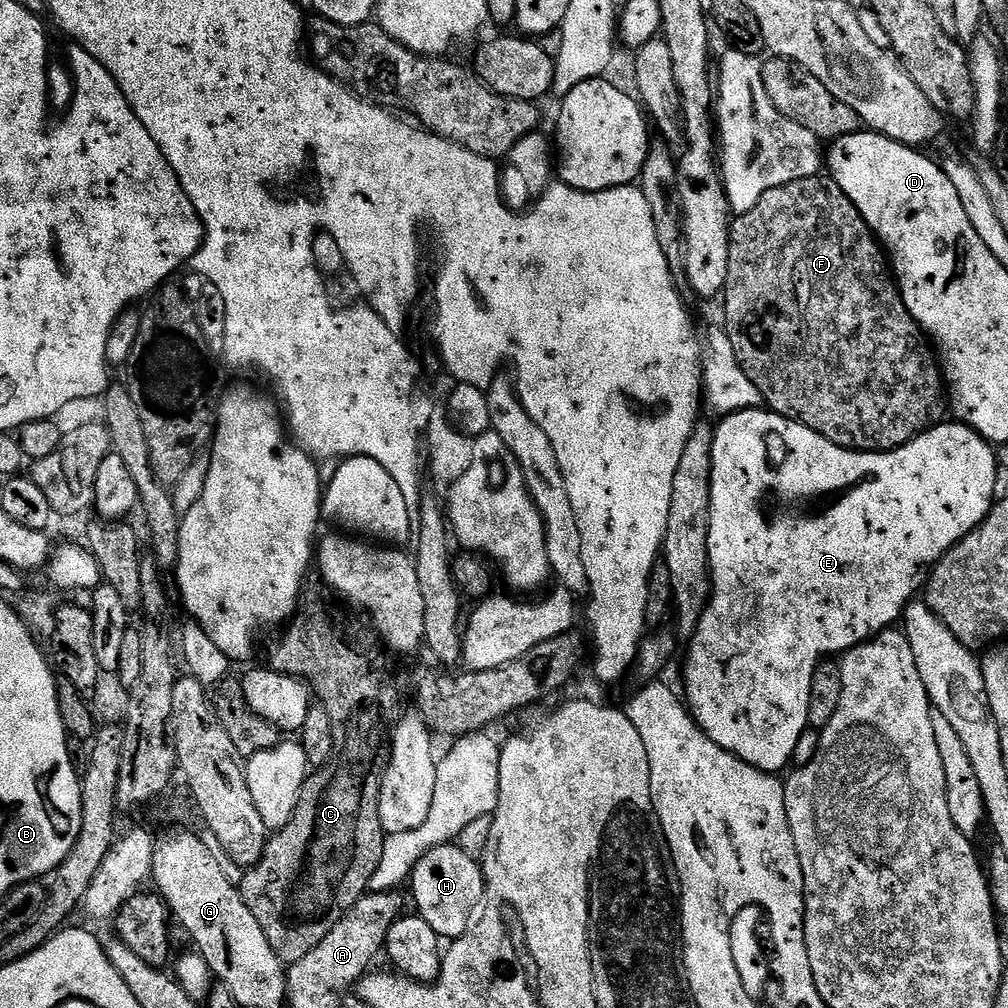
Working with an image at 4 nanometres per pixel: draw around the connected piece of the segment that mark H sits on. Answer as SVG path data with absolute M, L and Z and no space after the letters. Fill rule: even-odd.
M455 843L430 850L416 864L410 877L410 889L416 899L415 911L441 938L461 936L484 897L484 870L477 860L463 852Z

